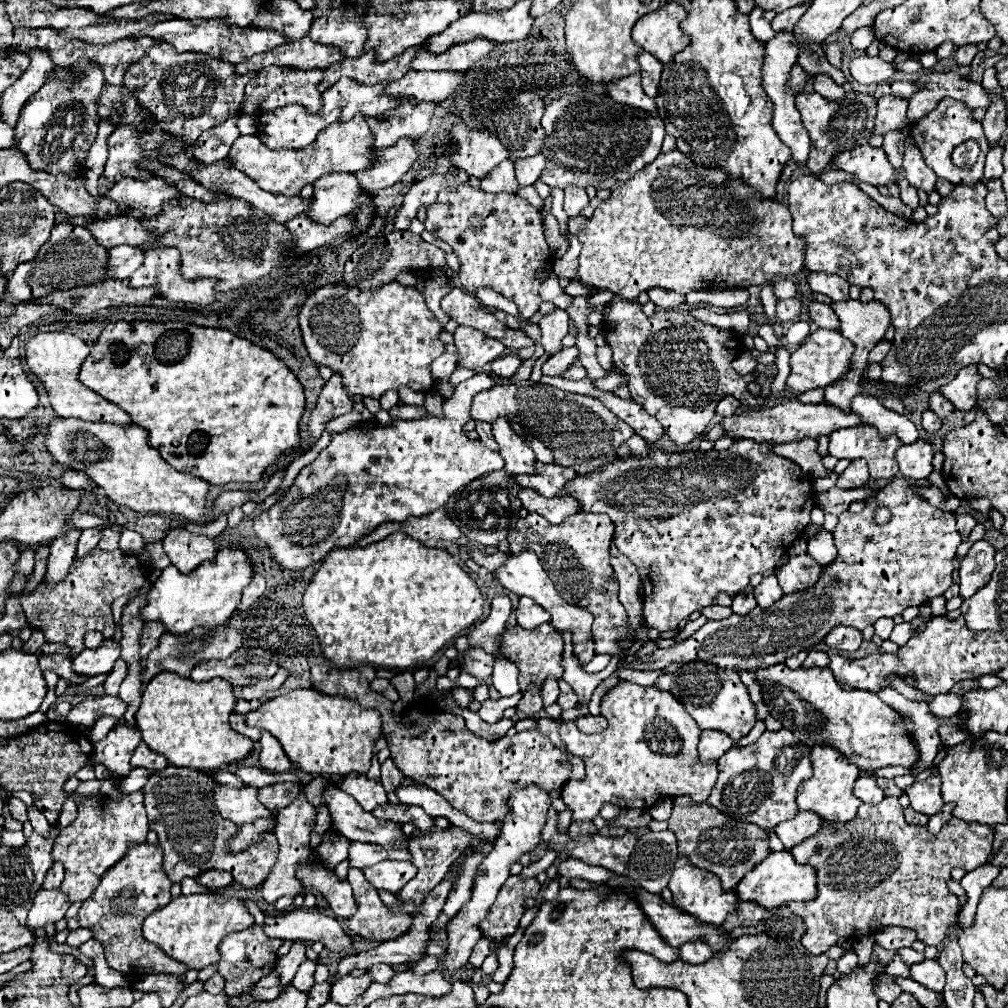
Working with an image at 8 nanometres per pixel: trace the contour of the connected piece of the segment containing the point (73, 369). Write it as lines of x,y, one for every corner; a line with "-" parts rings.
38,333
26,343
26,365
30,373
34,373
42,381
50,397
50,405
58,417
78,417
84,421
130,425
132,421
130,417
126,417
126,413
122,413
122,409
98,397
92,389
86,389
78,381
78,365
82,365
88,353
90,353
90,345
72,333

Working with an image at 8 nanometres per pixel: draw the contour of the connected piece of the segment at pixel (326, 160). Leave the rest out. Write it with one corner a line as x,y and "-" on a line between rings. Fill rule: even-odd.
354,117
346,123
336,121
328,125
328,129
322,129
314,141
314,145
308,145
306,149
268,149
258,141
256,135
238,137
228,153
228,159
234,161
234,167
248,177
252,177
264,191
272,195
286,195
294,197
298,195
306,185
312,185
318,177
326,173
356,173
360,169
370,167
372,157
372,133
366,125
364,117

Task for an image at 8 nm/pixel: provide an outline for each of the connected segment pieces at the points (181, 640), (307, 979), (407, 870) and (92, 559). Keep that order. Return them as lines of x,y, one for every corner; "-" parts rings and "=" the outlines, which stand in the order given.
216,625
216,627
194,627
188,633
176,635
176,633
164,633
160,637
160,643
150,655
146,657
146,669
142,673
142,689
144,685
162,671
172,671
180,677
188,677
190,671
196,667
196,663
206,659
228,659
236,649
242,647
242,635
232,625
=
304,961
292,981
292,985
296,985
298,991
302,991
304,995
310,993
310,985
314,985
314,971
316,971
316,963
314,961
=
380,861
378,865
366,867
366,879
382,891
400,893
402,887
418,873
418,869
410,861
=
94,549
86,557
76,557
68,569
68,575
56,585
38,583
32,593
20,597
22,611
32,629
44,633
46,641
58,641
70,647
72,657
84,651
84,635
88,631
100,631
106,639
114,637
114,619
110,605
120,595
134,595
148,587
146,567
134,555
126,555
120,549
102,551

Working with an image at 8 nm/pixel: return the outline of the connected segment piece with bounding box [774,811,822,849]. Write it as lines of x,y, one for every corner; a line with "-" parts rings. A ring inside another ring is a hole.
800,811
794,819
788,819
788,821
782,821
780,825
776,825
776,835
778,839
788,847
792,849
794,845
802,843
804,839
812,837
818,829
820,829
820,823
822,819
818,817
818,813
808,813
808,811

